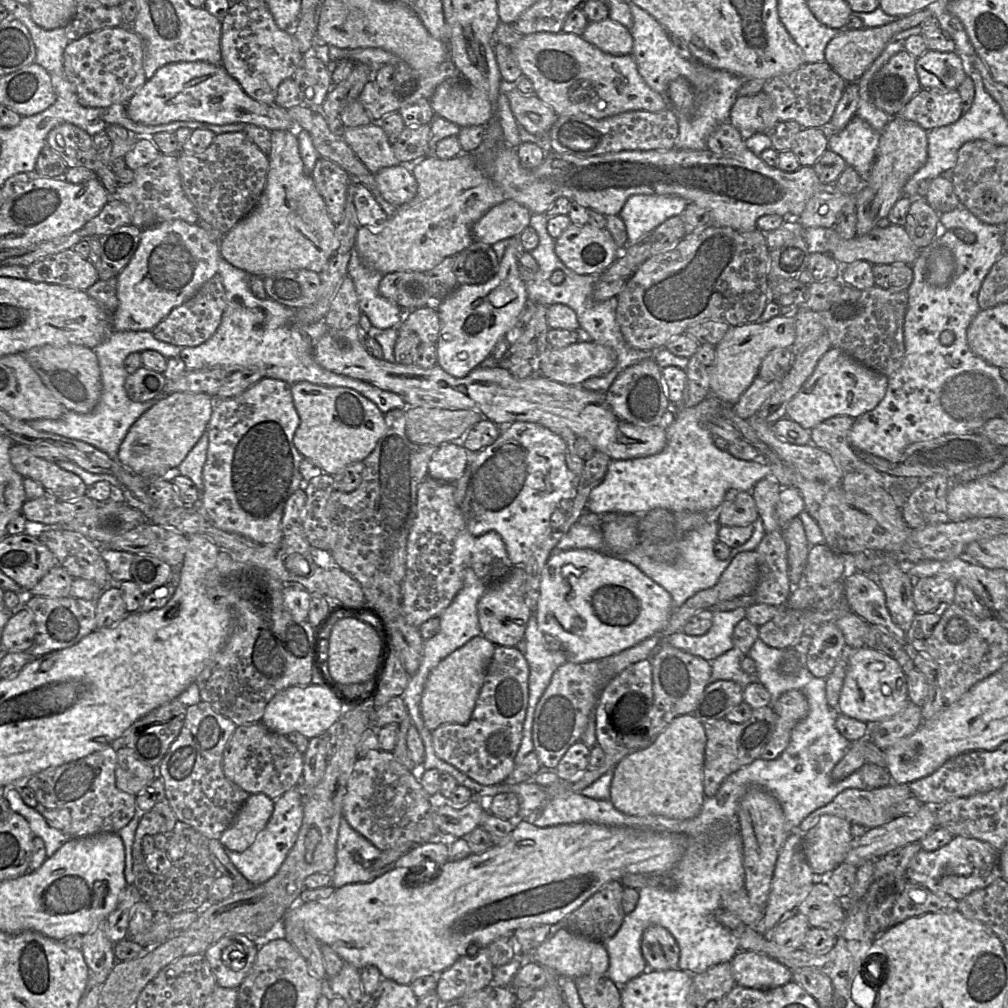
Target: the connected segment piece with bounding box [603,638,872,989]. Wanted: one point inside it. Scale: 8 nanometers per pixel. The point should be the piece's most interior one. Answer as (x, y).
(800, 779)

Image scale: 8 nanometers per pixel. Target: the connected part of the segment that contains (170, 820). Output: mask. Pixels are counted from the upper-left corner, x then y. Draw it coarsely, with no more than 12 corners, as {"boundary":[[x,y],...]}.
{"boundary":[[164,798],[143,813],[134,839],[169,835],[177,821]]}

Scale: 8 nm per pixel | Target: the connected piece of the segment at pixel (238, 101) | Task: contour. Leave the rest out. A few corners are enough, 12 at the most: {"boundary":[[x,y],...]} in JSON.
{"boundary":[[174,62],[126,103],[144,125],[295,129],[222,65]]}

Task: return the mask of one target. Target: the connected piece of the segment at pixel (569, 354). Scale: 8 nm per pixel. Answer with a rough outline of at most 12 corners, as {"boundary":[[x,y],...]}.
{"boundary":[[594,341],[549,347],[534,375],[563,385],[606,376],[616,353]]}

